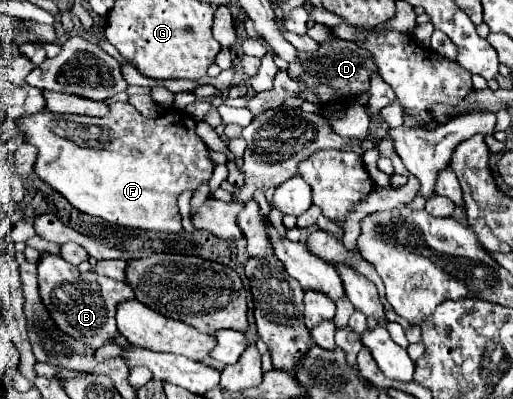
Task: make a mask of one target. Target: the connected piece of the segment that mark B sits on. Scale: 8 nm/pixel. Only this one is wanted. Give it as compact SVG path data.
M41 254L37 262L39 272L39 292L43 298L43 304L51 312L51 318L55 324L69 336L77 340L85 340L91 348L101 348L111 338L119 336L117 324L115 324L115 310L121 300L133 300L133 290L127 282L119 282L113 278L105 278L89 272L79 272L77 266L65 262L61 256L55 254Z

